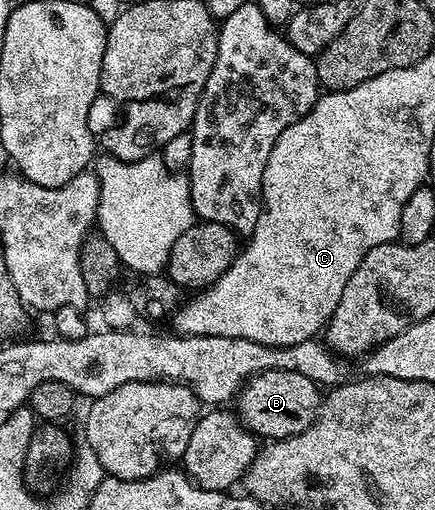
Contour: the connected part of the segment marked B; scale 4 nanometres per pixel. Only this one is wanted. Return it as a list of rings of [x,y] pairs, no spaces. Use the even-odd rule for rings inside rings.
[[[266,371],[257,377],[251,377],[240,390],[234,401],[234,409],[240,418],[241,425],[257,438],[281,441],[284,437],[293,437],[314,419],[320,410],[322,400],[321,386],[314,384],[306,375],[298,375],[298,371]]]

